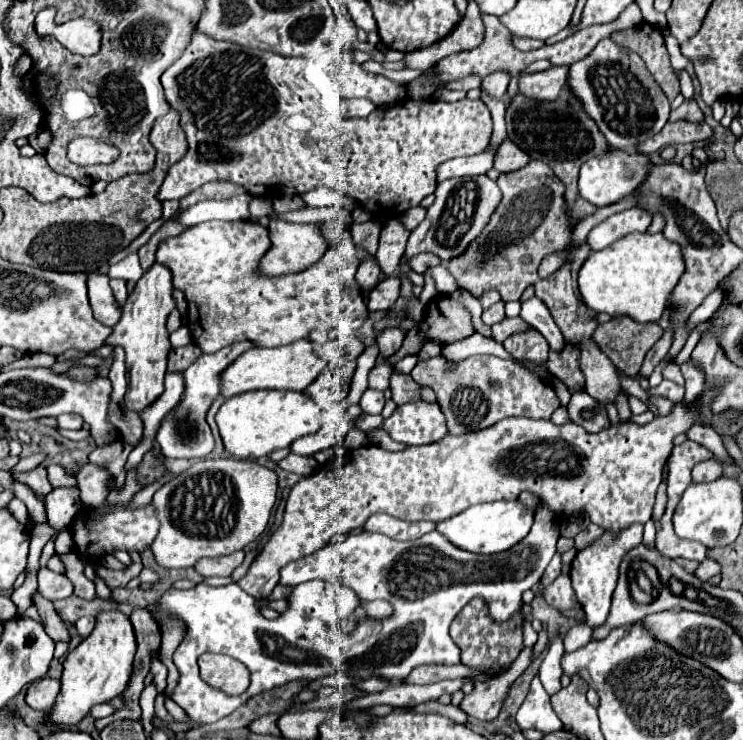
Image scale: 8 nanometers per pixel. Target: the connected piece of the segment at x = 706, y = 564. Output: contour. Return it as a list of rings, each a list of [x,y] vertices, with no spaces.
[[[703,560],[699,566],[697,566],[697,570],[695,570],[695,576],[699,578],[699,580],[709,580],[711,576],[715,576],[715,574],[719,574],[721,572],[721,568],[719,568],[719,564],[715,562],[715,560]]]

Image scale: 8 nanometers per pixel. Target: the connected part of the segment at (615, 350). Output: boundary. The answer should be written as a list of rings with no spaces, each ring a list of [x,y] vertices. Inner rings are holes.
[[[617,316],[597,326],[595,342],[619,370],[627,376],[637,376],[647,350],[661,334],[663,328],[657,322],[639,324],[629,316]]]

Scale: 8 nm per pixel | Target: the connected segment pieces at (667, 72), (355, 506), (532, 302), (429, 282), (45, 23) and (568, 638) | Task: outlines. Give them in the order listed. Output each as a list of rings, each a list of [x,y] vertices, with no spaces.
[[[641,22],[625,32],[615,32],[611,40],[631,52],[637,52],[647,64],[647,70],[655,76],[661,90],[667,94],[667,98],[675,100],[675,96],[679,94],[679,80],[669,64],[663,32],[655,24]]]
[[[707,386],[701,396],[693,402],[693,404],[675,404],[673,410],[667,414],[667,416],[657,416],[653,422],[649,424],[635,424],[631,420],[627,422],[619,422],[619,424],[611,424],[609,428],[597,432],[597,434],[591,434],[587,432],[585,428],[573,424],[573,422],[567,422],[567,424],[553,424],[551,420],[529,420],[529,418],[505,418],[505,420],[499,420],[497,424],[489,426],[489,428],[483,428],[483,430],[477,430],[477,432],[469,432],[469,434],[461,434],[461,436],[455,436],[455,434],[447,434],[443,436],[441,440],[433,442],[433,444],[425,444],[425,446],[407,446],[405,450],[401,452],[389,452],[389,450],[383,450],[381,446],[377,444],[369,444],[369,446],[361,446],[359,450],[347,450],[343,456],[335,456],[331,458],[321,470],[317,470],[315,474],[307,476],[307,478],[301,478],[289,492],[289,498],[287,498],[287,504],[285,504],[285,514],[283,514],[283,522],[281,526],[273,532],[273,536],[269,538],[269,542],[263,546],[263,550],[257,554],[257,558],[253,560],[251,568],[247,570],[247,574],[237,582],[245,592],[249,592],[255,600],[265,600],[275,584],[279,582],[279,570],[291,562],[291,560],[297,560],[297,558],[303,558],[311,552],[317,552],[319,548],[323,548],[333,534],[345,534],[353,528],[359,528],[367,522],[367,518],[375,512],[385,512],[385,514],[391,514],[391,516],[397,516],[401,520],[407,520],[407,522],[417,522],[417,520],[431,520],[431,522],[441,522],[441,520],[447,520],[459,512],[463,512],[465,508],[473,506],[473,504],[481,504],[481,502],[495,502],[495,500],[517,500],[517,496],[521,492],[531,492],[535,494],[543,504],[549,506],[549,510],[557,516],[559,522],[565,522],[567,518],[575,516],[575,514],[587,514],[589,520],[597,526],[601,526],[605,532],[611,532],[611,534],[619,534],[621,530],[629,528],[631,524],[645,524],[649,518],[651,518],[651,510],[653,510],[653,502],[655,502],[655,492],[657,492],[657,486],[661,482],[661,470],[663,470],[663,464],[667,462],[671,450],[673,450],[673,438],[681,432],[687,432],[693,424],[701,422],[703,418],[713,418],[713,410],[711,410],[711,404],[713,400],[717,398],[719,394],[719,388],[717,386]]]
[[[537,296],[525,300],[525,302],[521,304],[521,318],[523,318],[529,326],[533,326],[535,330],[539,330],[539,332],[547,338],[547,342],[549,342],[549,346],[551,346],[551,352],[561,352],[561,350],[565,348],[563,334],[561,334],[561,330],[557,328],[557,324],[553,322],[551,312],[545,308],[543,300],[539,300]]]
[[[424,275],[424,286],[421,294],[418,296],[418,298],[423,301],[423,302],[429,302],[431,298],[433,298],[436,293],[436,287],[435,287],[435,282],[433,282],[433,279],[430,276],[425,276]]]
[[[41,12],[39,16],[37,16],[37,20],[35,20],[35,30],[37,30],[37,34],[51,34],[51,28],[55,26],[55,22],[53,22],[53,14],[55,12]]]
[[[586,620],[577,621],[566,634],[563,644],[565,652],[575,651],[591,641],[593,629],[589,627]]]

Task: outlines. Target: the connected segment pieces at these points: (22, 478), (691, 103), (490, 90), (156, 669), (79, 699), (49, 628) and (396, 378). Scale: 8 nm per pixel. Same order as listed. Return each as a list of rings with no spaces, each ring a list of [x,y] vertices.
[[[38,466],[24,473],[13,474],[13,478],[30,486],[36,496],[45,496],[53,490],[45,470],[46,468]]]
[[[694,98],[685,100],[682,105],[670,112],[670,122],[675,122],[681,119],[686,119],[691,122],[704,121],[704,115]]]
[[[493,72],[483,80],[481,90],[487,92],[489,96],[501,100],[503,94],[507,92],[507,84],[509,84],[509,76],[505,76],[505,72]]]
[[[159,654],[153,656],[153,662],[151,662],[151,674],[153,674],[153,684],[155,684],[157,692],[163,694],[165,688],[167,688],[167,668],[161,664]]]
[[[121,610],[99,612],[91,634],[75,650],[71,650],[63,662],[61,692],[51,712],[51,720],[57,724],[77,724],[83,716],[89,714],[91,706],[121,696],[127,688],[135,648],[135,632],[129,616],[125,616]]]
[[[39,592],[33,594],[33,606],[37,608],[41,620],[43,620],[43,626],[45,626],[45,632],[57,642],[57,640],[63,640],[63,642],[69,642],[69,632],[65,628],[65,624],[61,622],[61,618],[57,616],[55,608],[53,608],[53,602],[43,598]]]
[[[393,370],[391,374],[391,392],[395,404],[405,404],[409,400],[419,400],[419,384],[411,378],[411,374],[403,374]]]

